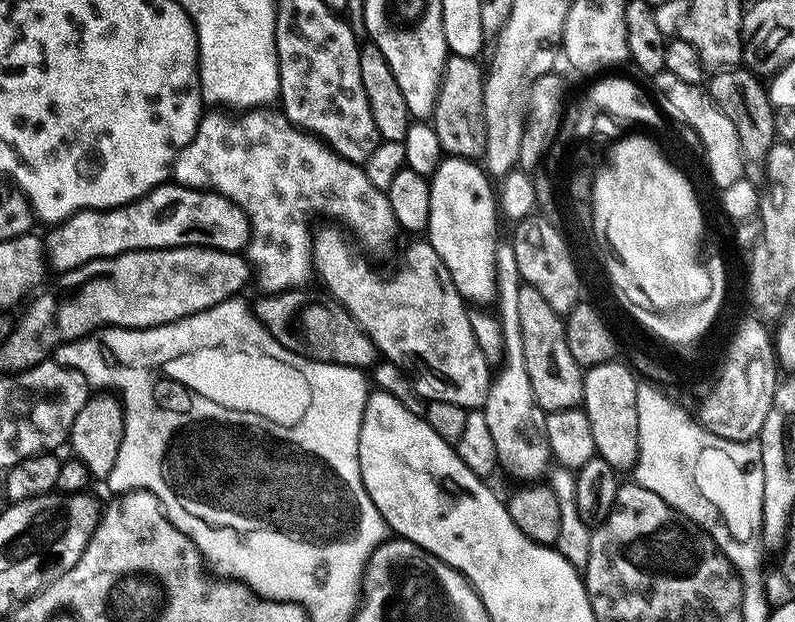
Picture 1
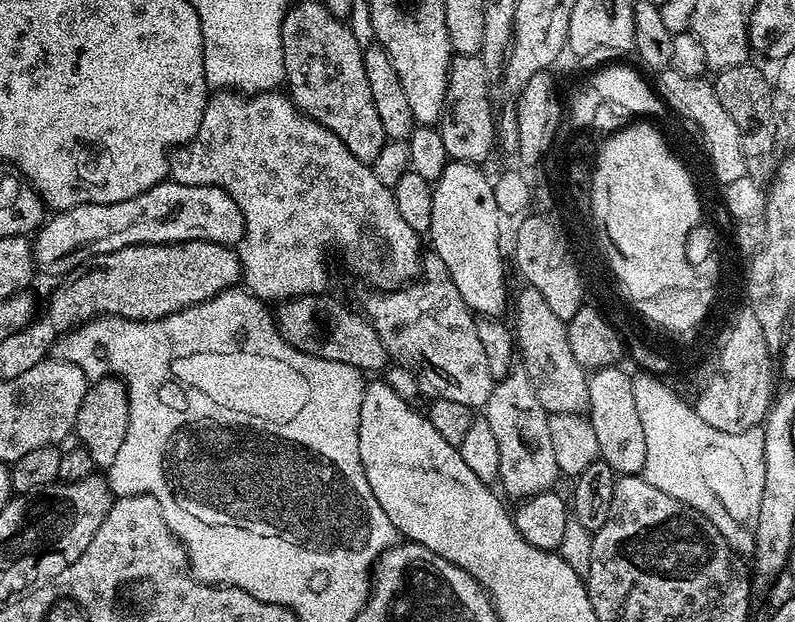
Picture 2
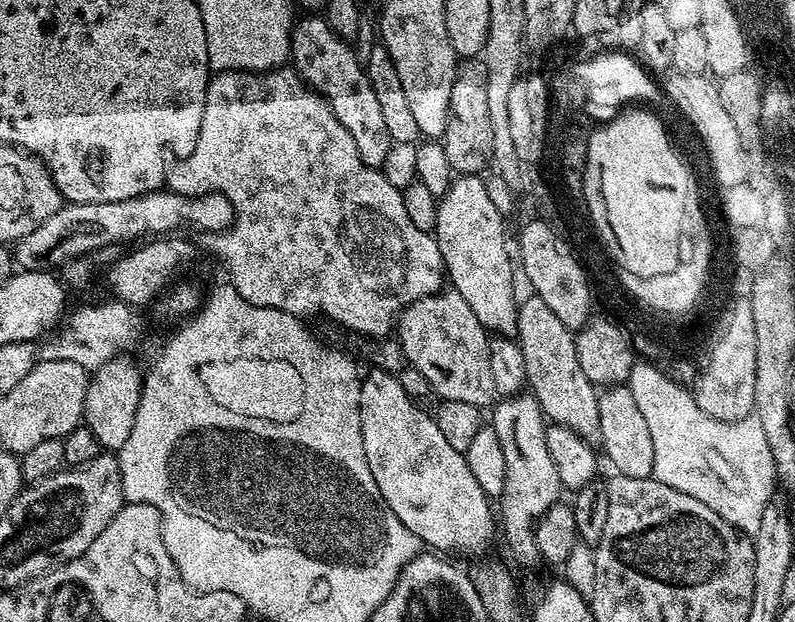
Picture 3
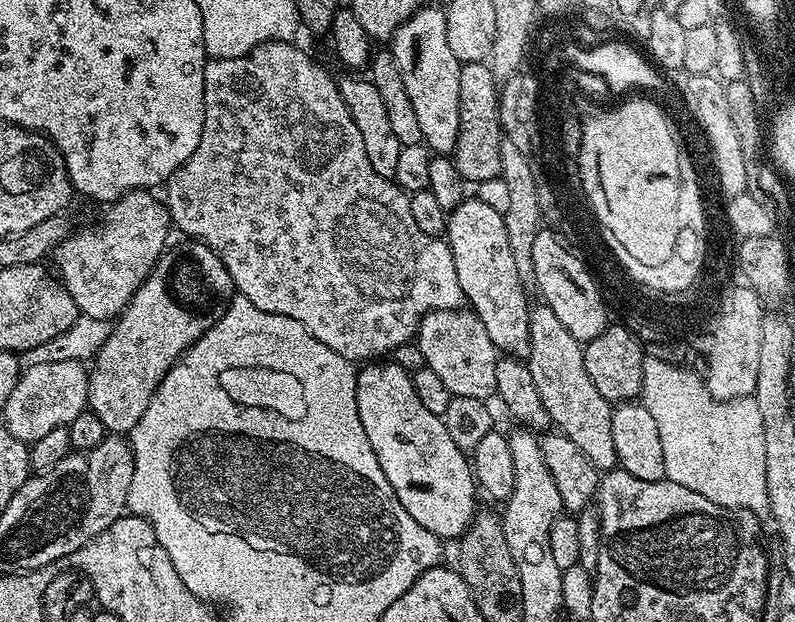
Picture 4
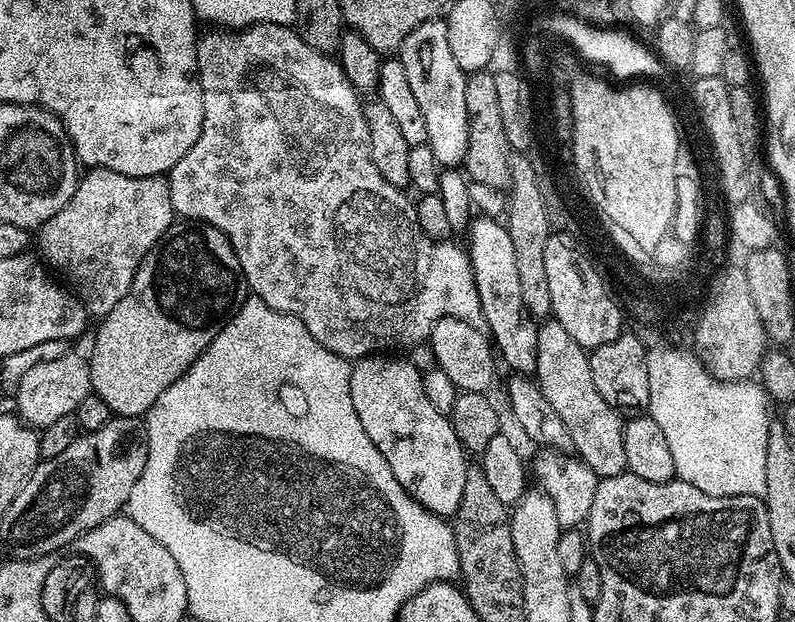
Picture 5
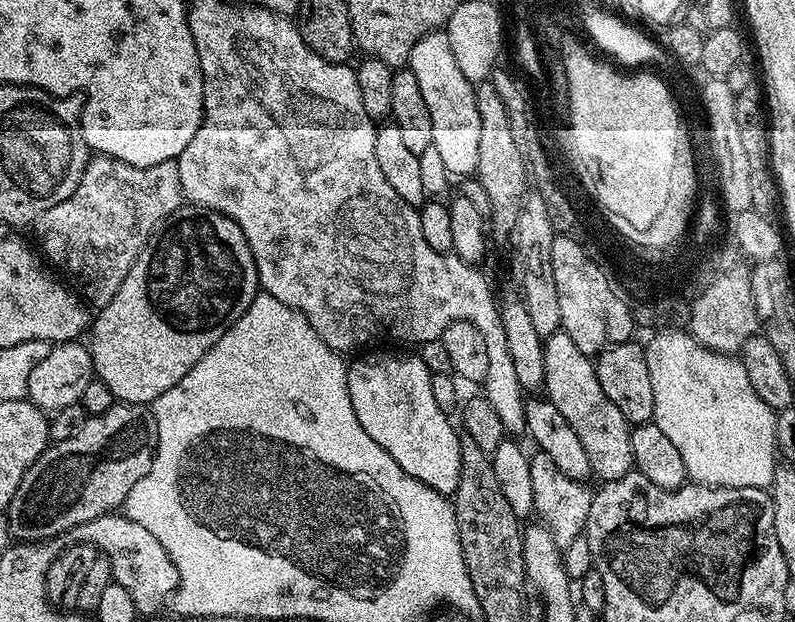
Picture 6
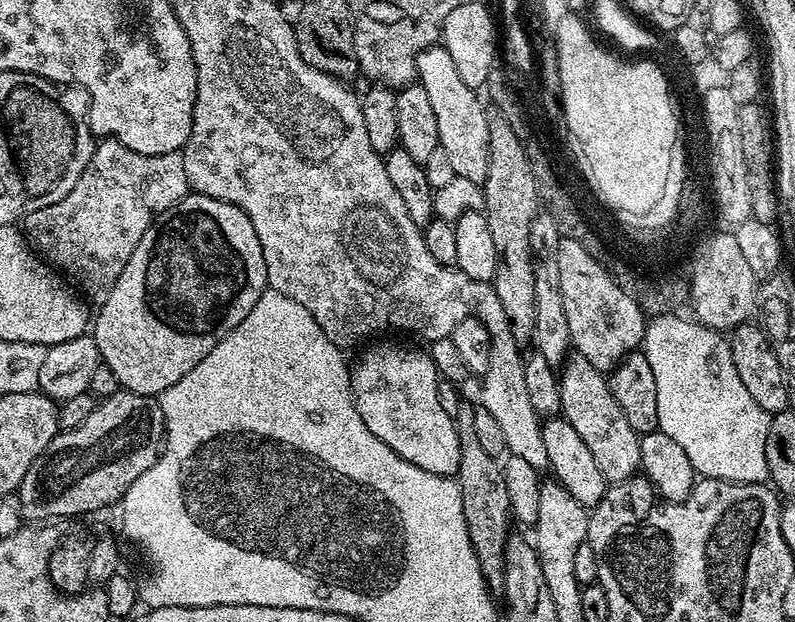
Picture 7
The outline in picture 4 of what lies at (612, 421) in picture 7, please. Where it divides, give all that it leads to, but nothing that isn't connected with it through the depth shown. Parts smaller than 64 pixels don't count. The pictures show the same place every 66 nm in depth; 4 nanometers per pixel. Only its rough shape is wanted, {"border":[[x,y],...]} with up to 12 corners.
{"border":[[550,306],[529,311],[526,363],[553,425],[603,474],[613,405]]}

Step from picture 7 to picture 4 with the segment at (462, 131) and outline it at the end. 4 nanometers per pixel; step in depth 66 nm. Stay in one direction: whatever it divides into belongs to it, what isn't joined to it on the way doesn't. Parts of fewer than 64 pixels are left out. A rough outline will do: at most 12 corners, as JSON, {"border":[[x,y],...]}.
{"border":[[420,8],[390,41],[422,141],[458,138],[461,62],[444,8]]}

